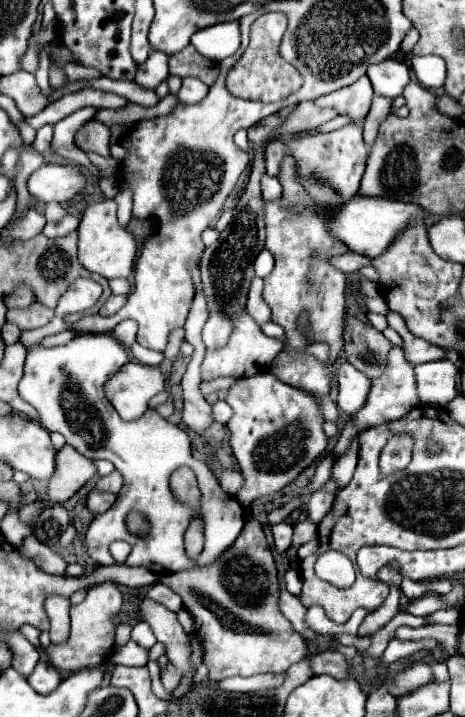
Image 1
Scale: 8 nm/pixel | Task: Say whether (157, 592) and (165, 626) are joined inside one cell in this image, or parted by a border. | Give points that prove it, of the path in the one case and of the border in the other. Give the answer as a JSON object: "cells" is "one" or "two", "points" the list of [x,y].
{"cells":"two","points":[[146,596],[177,614]]}

